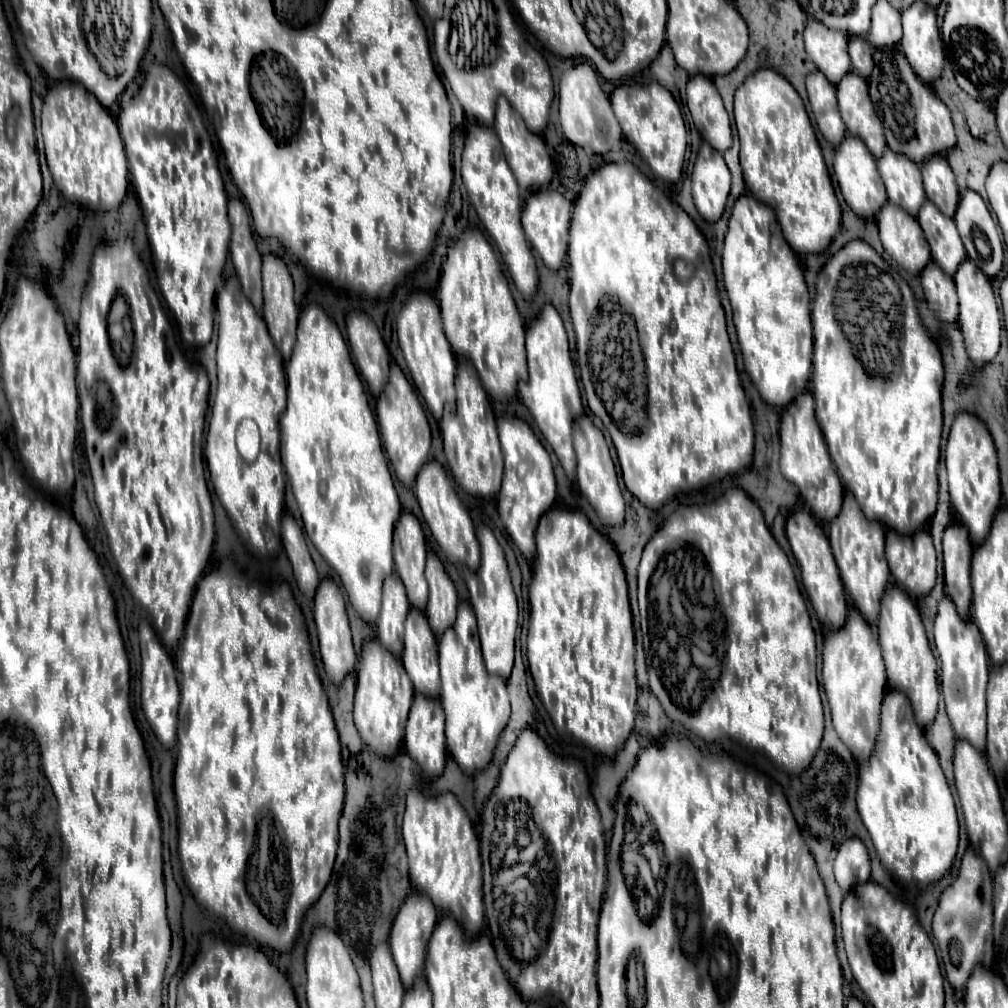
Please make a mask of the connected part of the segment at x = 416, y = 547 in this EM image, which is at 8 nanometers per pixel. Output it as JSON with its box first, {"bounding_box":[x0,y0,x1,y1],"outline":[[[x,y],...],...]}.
{"bounding_box":[394,511,428,611],"outline":[[[402,511],[394,531],[394,565],[404,583],[412,609],[424,611],[428,599],[428,583],[424,577],[426,539],[418,519],[410,511]]]}

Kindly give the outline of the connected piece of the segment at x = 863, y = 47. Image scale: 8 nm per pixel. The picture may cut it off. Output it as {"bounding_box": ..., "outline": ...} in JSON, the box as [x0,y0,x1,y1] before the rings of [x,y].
{"bounding_box":[848,39,874,77],"outline":[[[850,39],[848,41],[848,55],[852,59],[852,71],[860,77],[870,77],[874,61],[872,61],[872,49],[864,39]]]}

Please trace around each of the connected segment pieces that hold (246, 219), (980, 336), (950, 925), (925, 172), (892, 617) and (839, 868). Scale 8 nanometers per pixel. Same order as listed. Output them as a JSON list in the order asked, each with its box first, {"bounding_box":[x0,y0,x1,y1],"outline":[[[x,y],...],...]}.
[{"bounding_box":[228,199,262,309],"outline":[[[230,199],[228,203],[228,219],[232,225],[232,239],[230,239],[230,257],[240,279],[244,295],[256,307],[262,309],[262,257],[256,249],[250,229],[250,213],[238,199]]]},{"bounding_box":[954,259,1000,369],"outline":[[[966,259],[962,267],[958,267],[954,275],[954,283],[958,289],[958,301],[960,301],[958,327],[964,335],[964,347],[974,367],[982,369],[996,357],[1000,349],[1000,313],[994,299],[994,291],[992,291],[990,279],[986,279],[986,275],[982,275],[982,271],[978,271],[978,267],[970,263],[970,259]]]},{"bounding_box":[932,849,994,999],"outline":[[[972,849],[962,857],[960,873],[956,881],[942,893],[938,909],[932,919],[932,935],[940,949],[940,959],[946,969],[946,977],[954,987],[958,999],[964,997],[966,979],[976,965],[992,967],[992,889],[994,881],[986,867],[986,861]]]},{"bounding_box":[922,155,958,217],"outline":[[[934,155],[934,159],[926,159],[922,163],[922,177],[926,197],[946,215],[952,217],[958,207],[958,185],[954,181],[954,173],[944,157]]]},{"bounding_box":[878,585,938,729],"outline":[[[890,585],[882,597],[882,609],[878,619],[878,641],[886,663],[886,685],[892,691],[902,691],[914,709],[916,723],[926,729],[934,723],[938,711],[938,665],[928,645],[928,637],[914,601],[906,591]]]},{"bounding_box":[834,837,870,893],"outline":[[[850,837],[840,843],[834,861],[834,873],[844,893],[858,883],[870,881],[870,857],[858,837]]]}]

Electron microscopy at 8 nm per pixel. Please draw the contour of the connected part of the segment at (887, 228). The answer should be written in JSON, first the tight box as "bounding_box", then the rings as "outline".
{"bounding_box":[876,203,930,273],"outline":[[[886,203],[876,223],[884,251],[908,273],[922,273],[930,261],[930,247],[926,247],[926,237],[918,221],[910,219],[910,215],[902,215],[902,211],[894,211],[894,207]]]}

